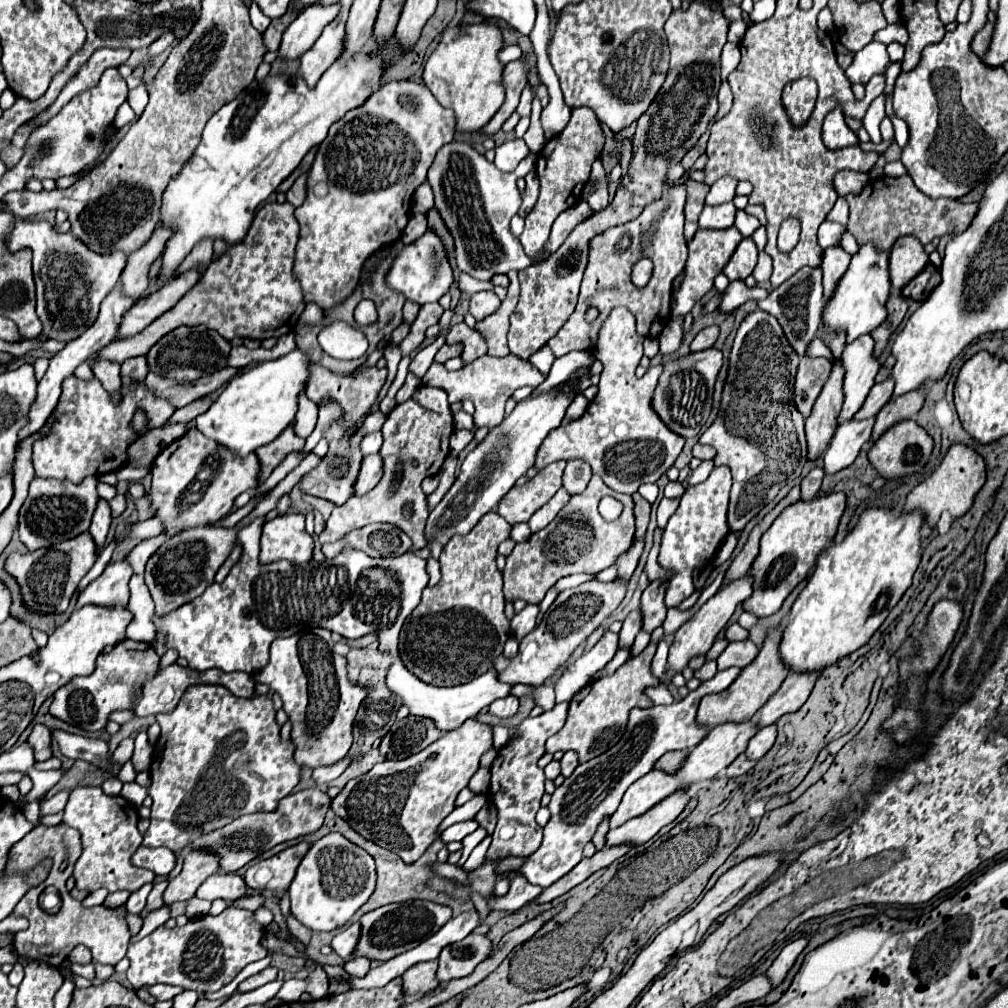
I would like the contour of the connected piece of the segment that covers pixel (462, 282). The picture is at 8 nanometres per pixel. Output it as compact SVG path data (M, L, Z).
M462 273L462 275L458 277L458 281L456 281L456 287L460 289L460 293L474 295L476 291L488 291L488 289L492 289L492 283L490 283L490 281L488 281L488 283L484 283L484 281L476 281L474 277Z

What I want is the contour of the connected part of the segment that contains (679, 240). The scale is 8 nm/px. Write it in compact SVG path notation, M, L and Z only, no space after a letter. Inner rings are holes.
M680 181L674 187L666 187L662 191L662 197L646 205L644 211L634 221L612 227L610 235L596 235L590 241L590 261L582 279L578 305L574 313L566 319L564 327L548 341L548 347L554 351L556 357L562 357L574 349L592 349L594 339L598 335L598 327L602 325L602 319L606 319L606 315L616 305L628 307L630 313L636 317L638 335L656 337L664 329L664 325L670 319L672 281L680 275L688 257L686 239L682 233L684 203L686 203L686 183ZM642 257L652 259L654 271L652 271L650 283L644 289L638 289L630 281L630 271L632 271L632 265ZM590 307L596 307L600 311L598 323L594 321L590 323L584 319Z

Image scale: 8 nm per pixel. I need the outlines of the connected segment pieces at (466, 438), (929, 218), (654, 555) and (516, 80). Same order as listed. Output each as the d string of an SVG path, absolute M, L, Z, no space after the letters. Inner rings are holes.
M474 429L454 431L452 437L450 437L450 453L452 453L452 455L458 455L472 439L474 439Z
M902 175L898 179L878 177L870 181L860 195L848 195L846 201L850 203L848 231L856 237L858 245L874 243L876 247L882 247L886 251L902 235L914 233L920 239L920 243L926 245L934 237L942 237L944 233L964 231L974 219L974 211L978 209L976 203L964 205L954 199L930 199L914 187L908 175Z
M656 528L654 532L653 546L650 550L650 553L648 555L648 560L644 568L644 571L646 572L650 581L666 576L669 577L674 574L674 572L671 570L663 569L658 563L658 554L659 554L662 533L663 533L662 529Z
M518 59L504 67L504 85L506 85L506 101L502 103L502 107L498 109L494 119L490 119L490 123L482 129L488 135L494 135L496 131L500 131L502 123L516 111L520 93L528 85L528 67L526 67L524 59Z

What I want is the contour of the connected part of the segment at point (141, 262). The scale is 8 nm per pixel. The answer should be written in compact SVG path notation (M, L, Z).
M162 223L154 229L152 237L134 253L128 255L128 265L122 273L122 289L126 291L126 295L138 299L146 287L148 287L148 271L152 267L152 263L162 255L168 239L172 237L170 227L162 227Z

